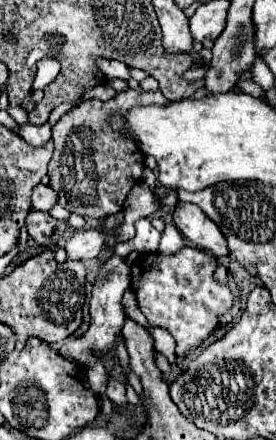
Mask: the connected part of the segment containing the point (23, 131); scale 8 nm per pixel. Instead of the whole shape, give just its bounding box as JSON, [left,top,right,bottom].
[18,124,52,146]

